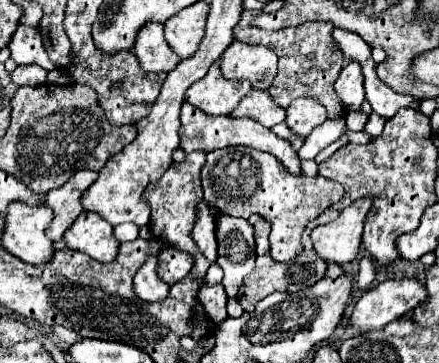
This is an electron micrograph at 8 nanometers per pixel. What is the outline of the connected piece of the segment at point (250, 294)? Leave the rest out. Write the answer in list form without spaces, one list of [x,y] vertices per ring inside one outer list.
[[[329,207],[329,211],[325,211],[323,215],[319,215],[319,217],[313,219],[313,221],[309,221],[309,227],[305,229],[305,235],[303,235],[303,245],[305,245],[305,249],[303,249],[303,253],[301,253],[293,263],[273,263],[273,261],[271,261],[269,241],[267,241],[267,237],[269,237],[269,225],[267,225],[263,219],[257,221],[257,223],[253,225],[253,229],[255,229],[255,241],[257,241],[257,267],[245,277],[245,283],[241,285],[241,291],[239,291],[239,295],[237,295],[237,301],[241,303],[241,307],[243,307],[245,311],[253,311],[255,305],[257,305],[261,299],[265,299],[267,295],[271,295],[271,293],[275,293],[275,291],[291,291],[291,293],[293,293],[293,291],[301,291],[301,289],[305,289],[305,287],[313,287],[319,279],[323,279],[329,263],[327,263],[325,259],[321,259],[321,257],[315,253],[309,235],[311,235],[313,227],[323,225],[323,223],[329,223],[329,221],[333,221],[333,219],[337,219],[337,217],[339,217],[339,209],[337,209],[337,207]]]

